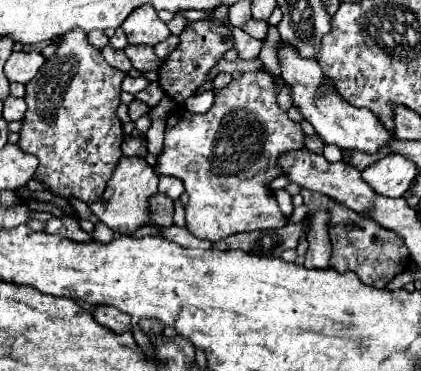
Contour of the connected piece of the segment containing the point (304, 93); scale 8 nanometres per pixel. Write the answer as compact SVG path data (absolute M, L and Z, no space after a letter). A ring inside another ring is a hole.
M280 47L278 59L280 59L280 67L282 67L282 79L286 81L286 85L292 87L294 105L302 111L304 119L314 125L316 133L320 135L320 139L324 143L336 145L340 149L366 151L368 155L374 155L376 151L380 151L380 147L386 147L388 143L392 143L394 135L384 127L384 123L380 123L380 119L376 119L376 115L372 115L372 111L352 107L348 101L344 101L336 93L328 93L326 97L314 95L316 87L322 83L322 77L324 77L324 73L316 61L302 59L292 47Z

